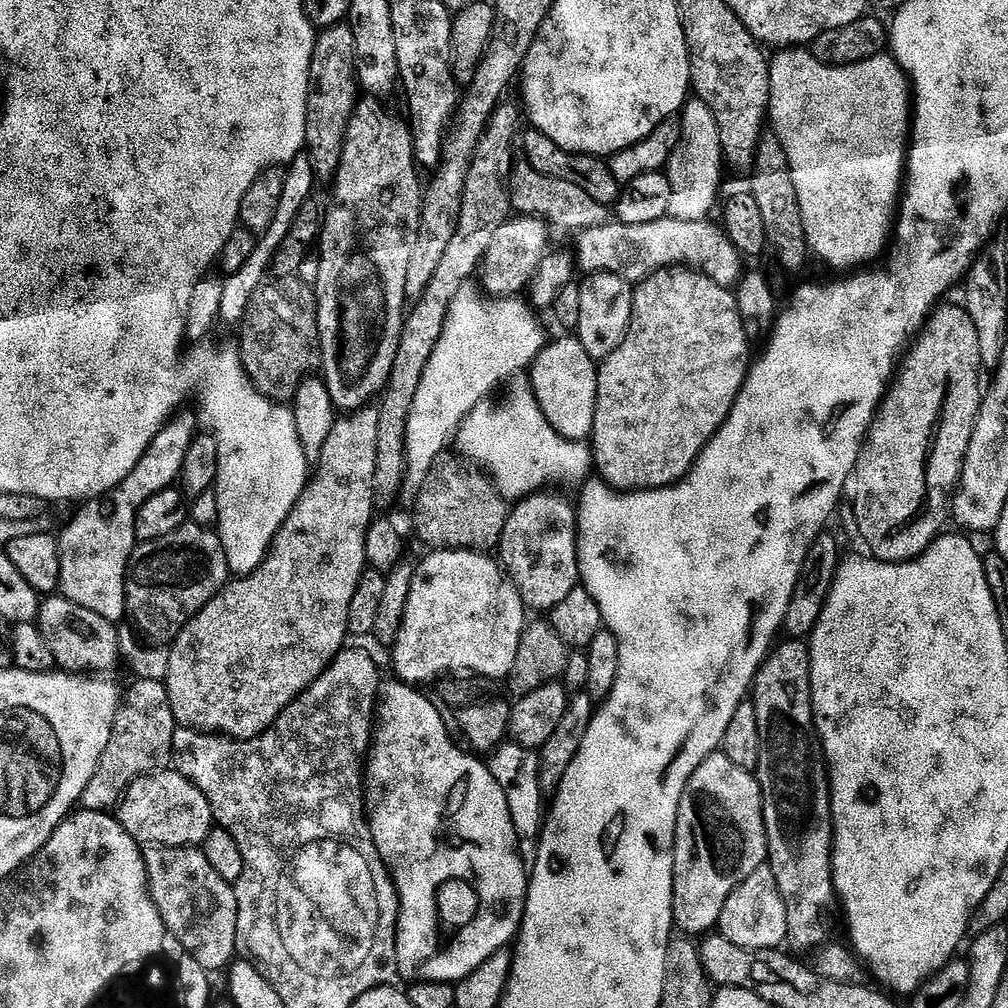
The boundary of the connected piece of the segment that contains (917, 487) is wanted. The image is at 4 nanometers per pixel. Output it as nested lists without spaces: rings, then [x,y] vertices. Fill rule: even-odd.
[[[947,304],[927,317],[922,331],[907,349],[872,419],[850,481],[856,528],[872,547],[871,555],[891,564],[921,556],[934,539],[930,521],[912,520],[919,514],[928,488],[955,485],[960,479],[965,445],[952,436],[939,436],[939,432],[960,432],[966,428],[954,413],[948,412],[948,396],[979,397],[982,392],[978,330],[974,330],[974,322],[970,322],[965,308]]]

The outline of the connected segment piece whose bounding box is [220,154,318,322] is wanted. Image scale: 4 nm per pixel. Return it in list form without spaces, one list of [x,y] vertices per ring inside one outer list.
[[[301,154],[291,164],[287,165],[284,185],[282,186],[282,202],[278,202],[278,214],[274,214],[274,222],[270,222],[267,230],[257,239],[254,254],[250,254],[246,266],[242,266],[242,270],[231,273],[224,280],[220,314],[225,321],[227,319],[236,320],[235,322],[243,321],[244,311],[254,294],[254,290],[258,290],[260,285],[265,283],[272,267],[272,259],[276,256],[276,251],[279,250],[288,232],[290,232],[295,216],[302,210],[303,204],[308,202],[313,195],[311,194],[312,186],[316,186],[317,182],[316,177],[312,173],[312,167],[307,155]]]

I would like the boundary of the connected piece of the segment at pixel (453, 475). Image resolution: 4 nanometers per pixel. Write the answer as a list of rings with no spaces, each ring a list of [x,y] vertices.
[[[436,470],[428,476],[415,493],[416,505],[412,508],[416,536],[428,550],[467,550],[488,554],[499,545],[510,508],[485,484],[471,480],[464,472],[448,472],[443,476],[440,470]]]

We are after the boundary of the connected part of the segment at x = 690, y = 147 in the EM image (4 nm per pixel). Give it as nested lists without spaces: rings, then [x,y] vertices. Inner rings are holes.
[[[692,98],[685,103],[682,109],[682,117],[684,116],[684,120],[681,119],[679,121],[680,126],[680,141],[678,142],[678,146],[674,150],[674,154],[670,159],[668,159],[668,167],[666,169],[666,179],[668,182],[668,216],[674,220],[707,220],[713,214],[712,207],[716,204],[716,195],[720,192],[720,171],[725,171],[726,165],[724,163],[723,152],[720,149],[720,135],[718,134],[718,128],[716,123],[714,122],[714,118],[712,117],[712,111],[704,105],[704,103],[698,98]]]

